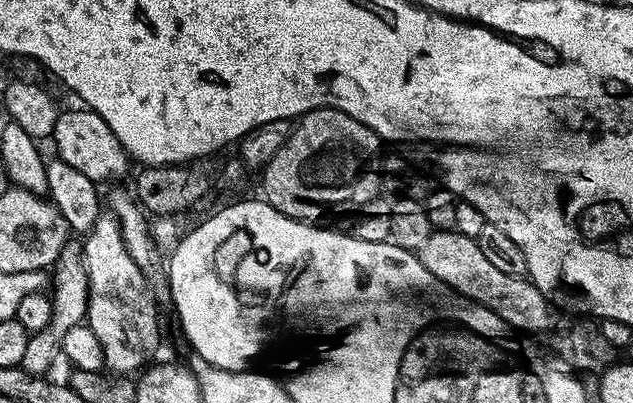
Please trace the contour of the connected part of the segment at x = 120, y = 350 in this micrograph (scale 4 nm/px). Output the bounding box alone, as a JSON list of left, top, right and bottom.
[80,215,158,373]

